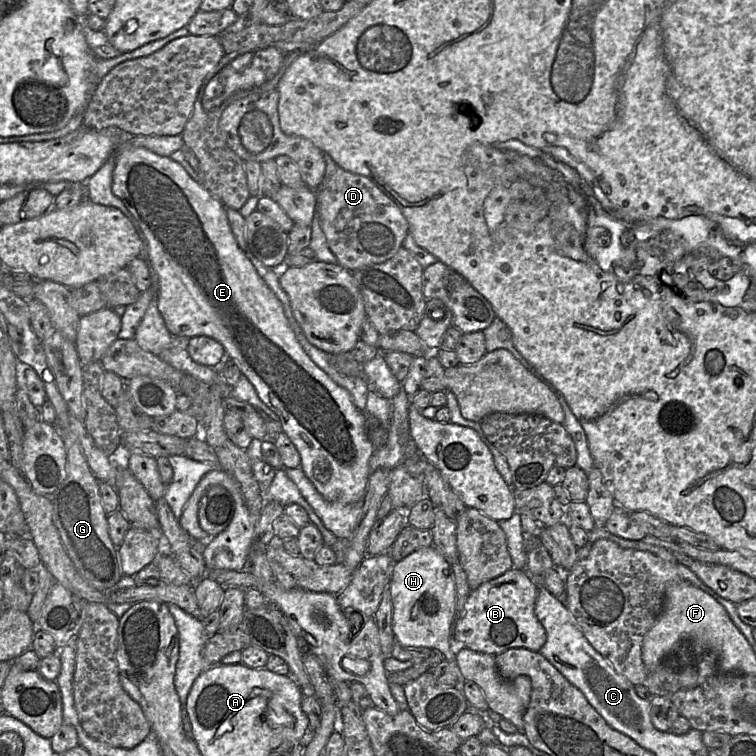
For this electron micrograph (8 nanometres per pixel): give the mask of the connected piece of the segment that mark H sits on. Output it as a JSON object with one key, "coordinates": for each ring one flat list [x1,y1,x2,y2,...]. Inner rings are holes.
{"coordinates":[[433,545,425,548,420,548,412,552,402,560,395,562,392,578,390,581,390,593,393,604,392,630,395,636,395,641,407,647,424,647,433,649,434,651,440,651,443,654,443,656,447,656,447,651,449,650,450,646,452,646,452,650,455,654,457,653,458,649,463,648,457,647,456,642,452,637,453,626,456,620,456,590,451,564]]}

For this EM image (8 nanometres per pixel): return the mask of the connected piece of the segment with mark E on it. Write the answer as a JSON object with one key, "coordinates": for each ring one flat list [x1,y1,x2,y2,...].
{"coordinates":[[122,144,116,148,114,154,116,155,116,164,113,171,112,192,122,200,140,227,140,235,144,240,143,258,148,262,148,267,151,270,150,275,152,284,155,286,158,309,170,334,177,339,207,336,221,343,228,357,237,365,241,373,254,386,261,401,278,415,283,433,289,437,300,454,300,468,315,486,317,491,330,502,351,504,358,501,364,501,370,477,369,461,376,450,367,434,367,415,355,406,349,391,336,384,306,354,285,317,281,302,257,273,256,268,247,257,246,253,239,247,228,222,227,208,220,200,205,189,204,186,193,181,185,169,170,157,160,156,144,147,122,149]]}

